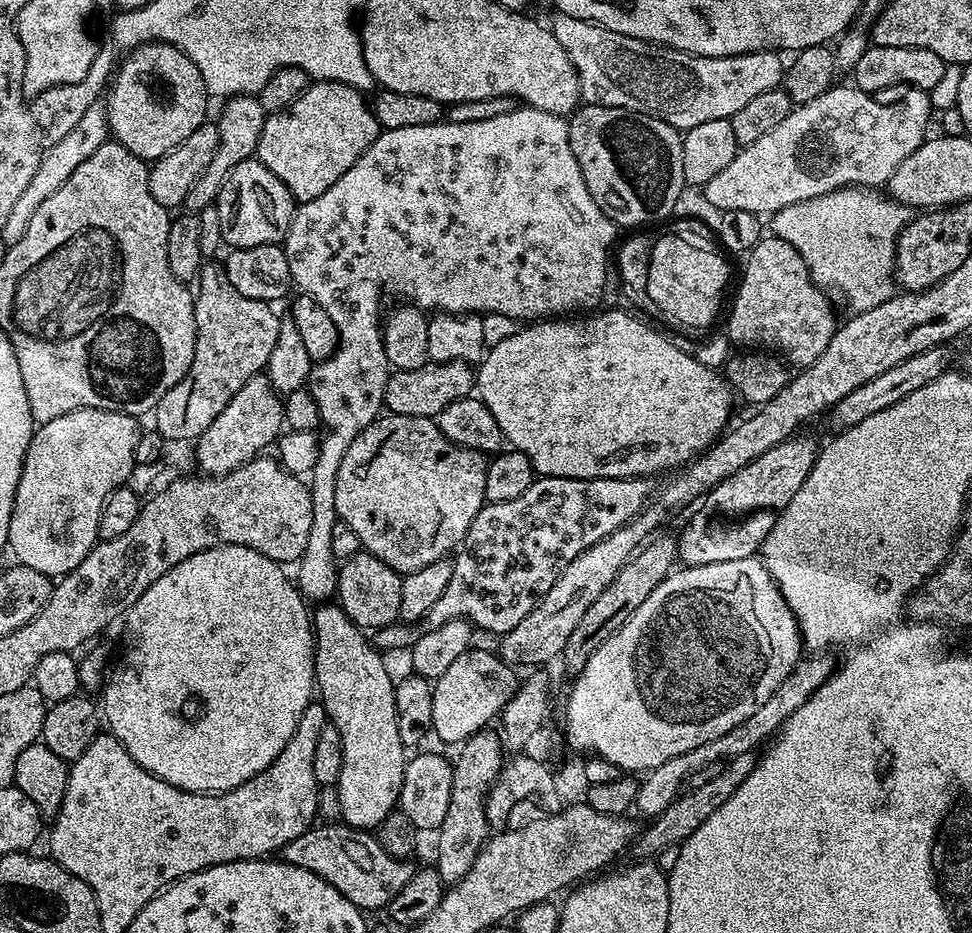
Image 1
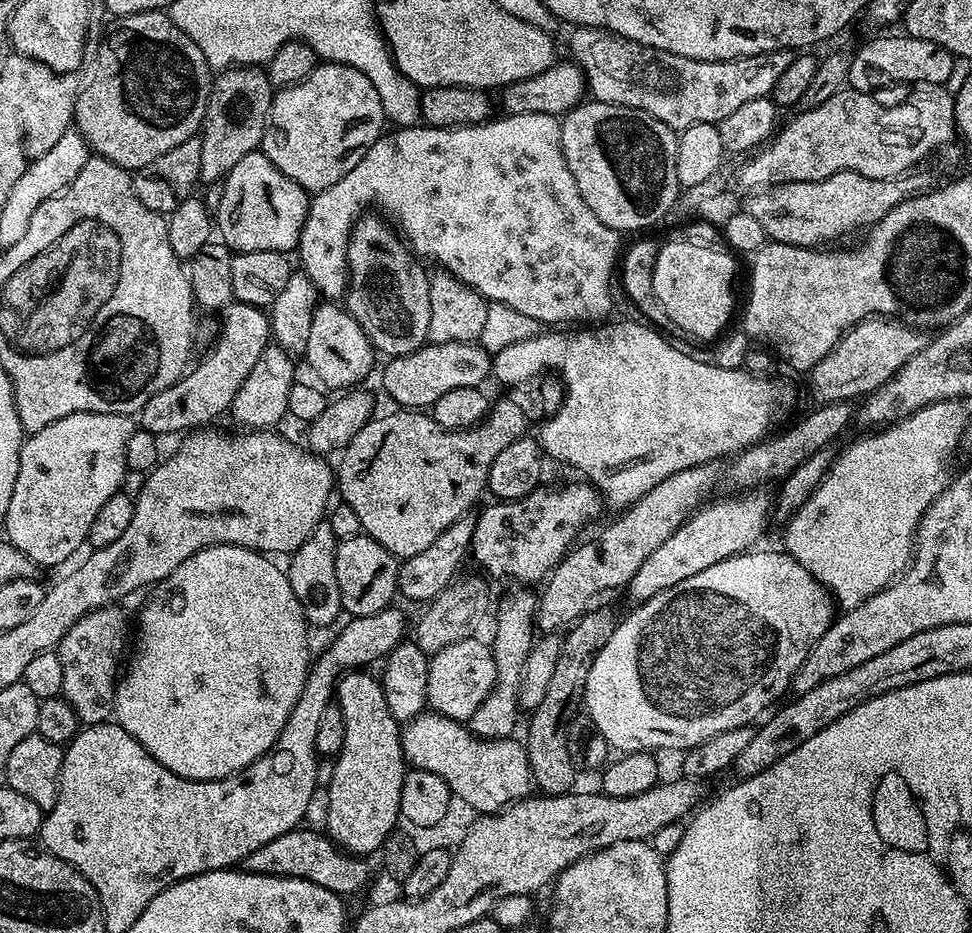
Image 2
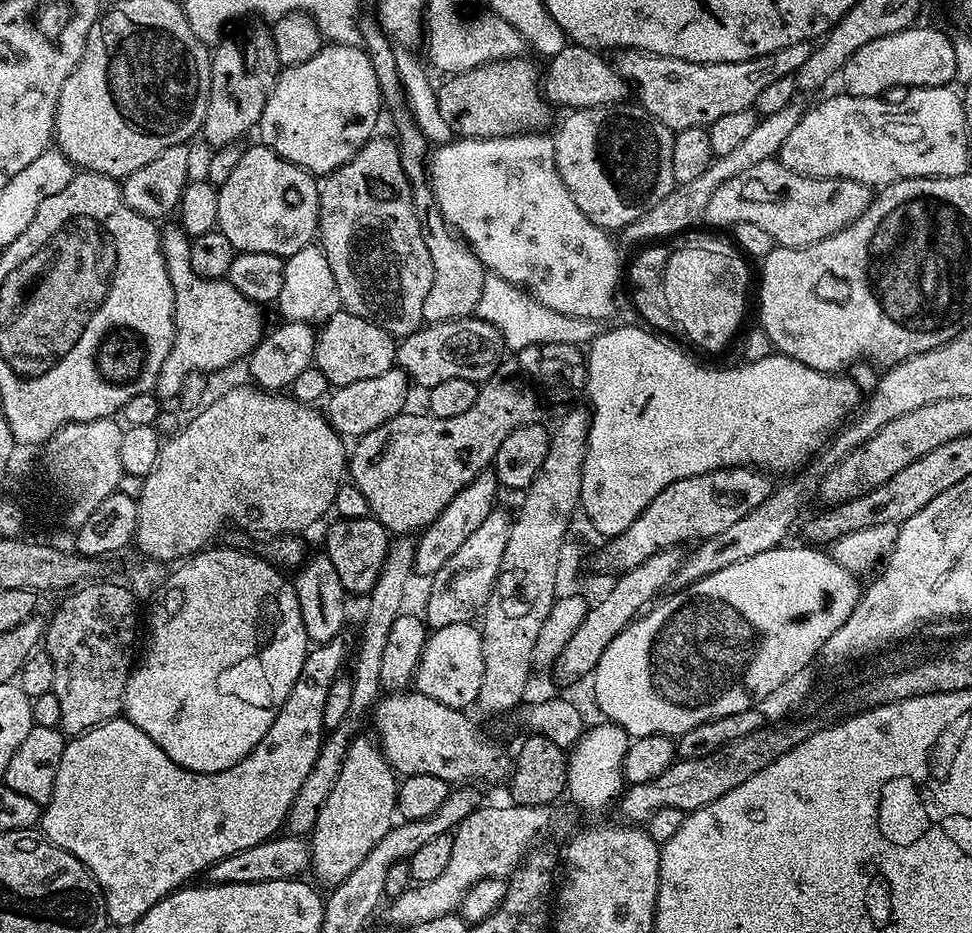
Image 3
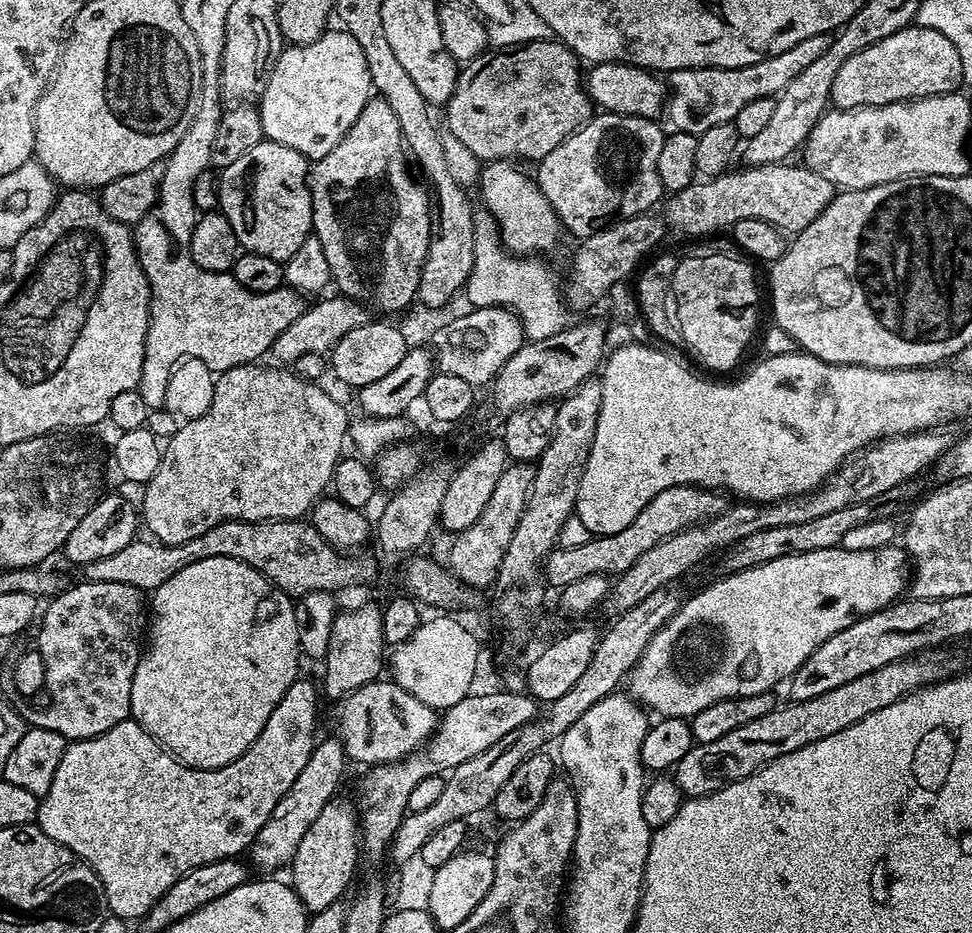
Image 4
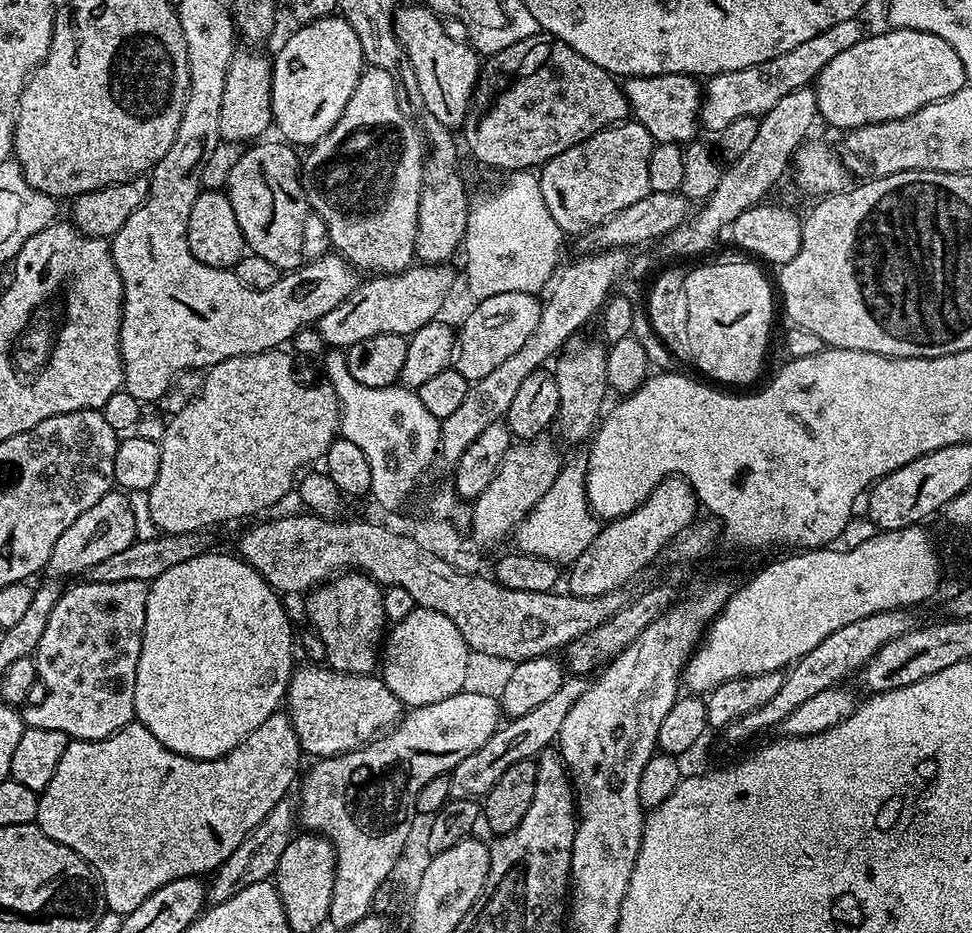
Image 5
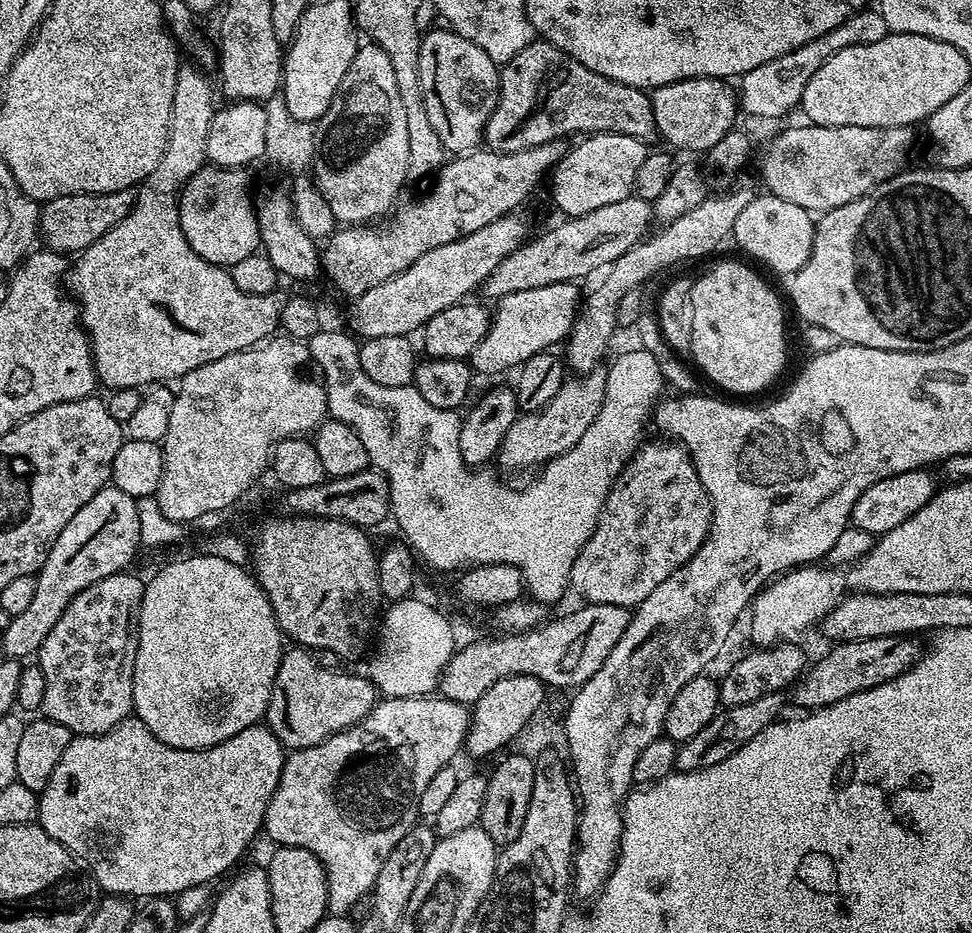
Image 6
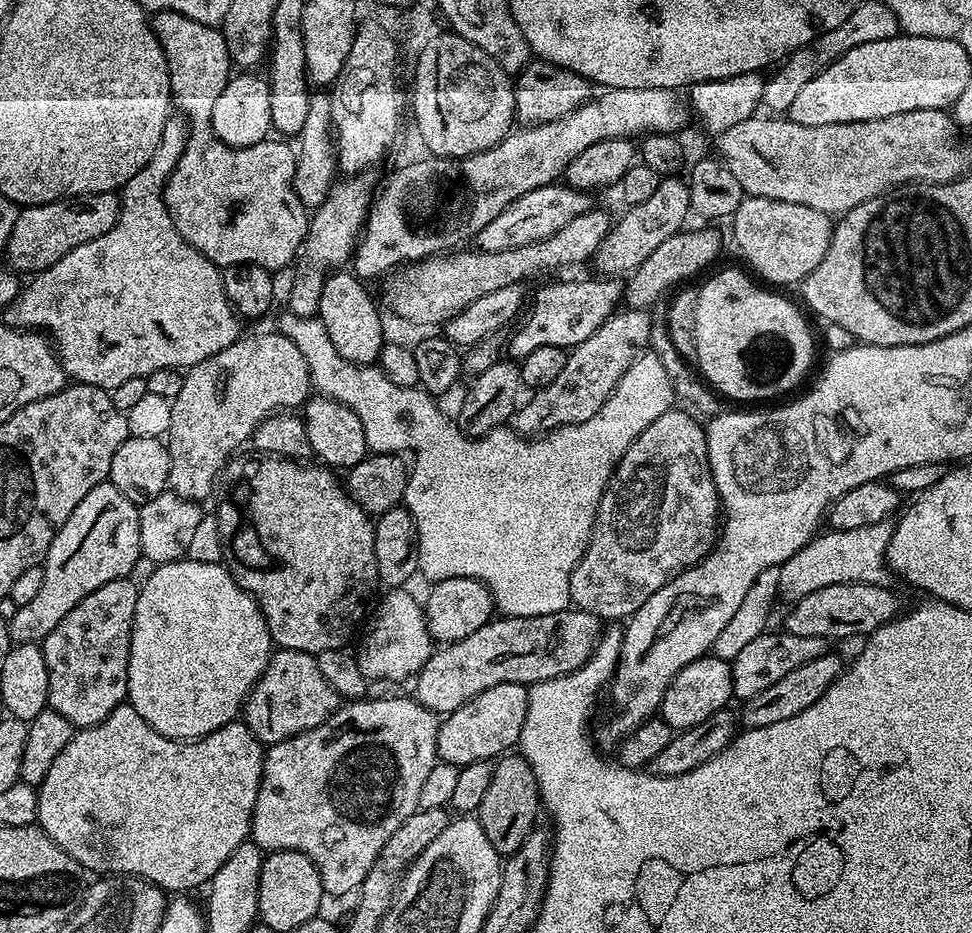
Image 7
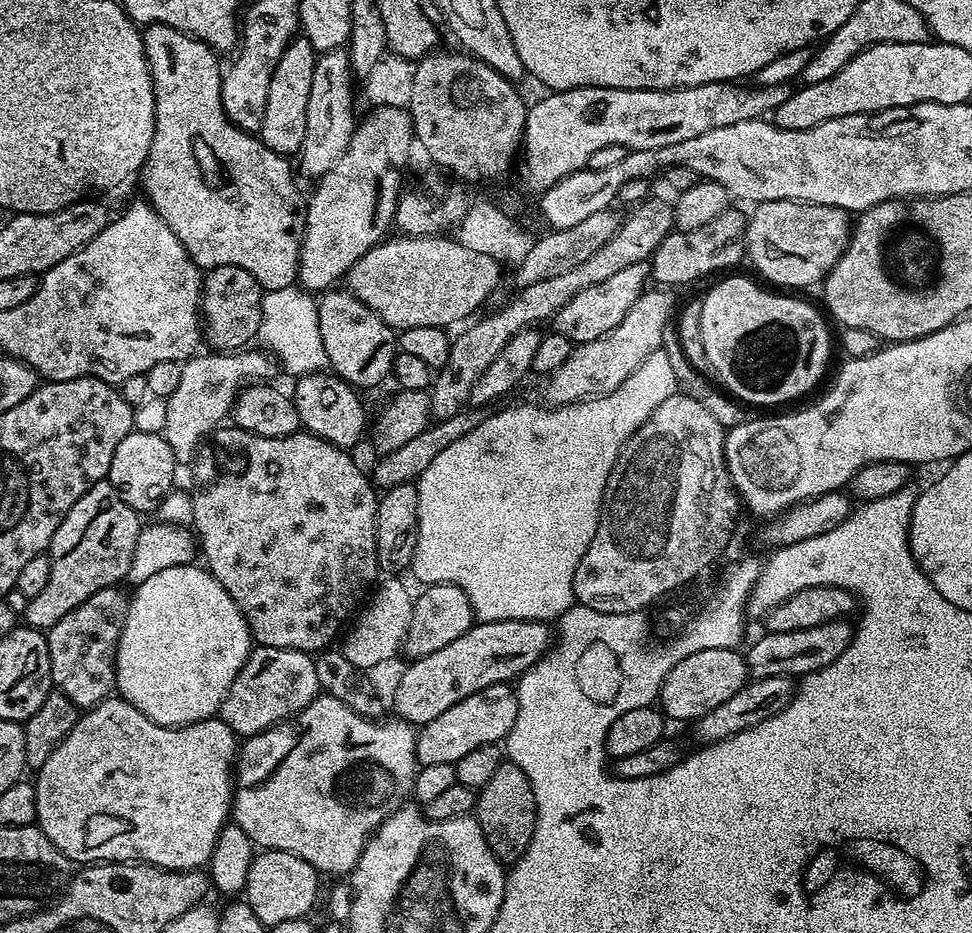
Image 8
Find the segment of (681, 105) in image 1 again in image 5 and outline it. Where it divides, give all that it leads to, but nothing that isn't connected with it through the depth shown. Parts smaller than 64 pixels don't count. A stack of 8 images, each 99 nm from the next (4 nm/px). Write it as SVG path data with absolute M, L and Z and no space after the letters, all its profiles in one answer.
M863 19L837 22L830 26L830 30L822 30L822 34L814 34L802 46L794 46L794 50L786 50L786 54L778 54L778 58L770 58L770 62L758 62L758 66L746 66L742 70L730 70L717 76L707 77L702 88L702 103L700 105L700 122L706 133L718 134L730 122L734 122L743 116L764 116L786 94L794 94L794 90L802 90L809 87L818 74L831 62L836 55L842 54L842 50L850 50L858 42L862 42L866 35Z

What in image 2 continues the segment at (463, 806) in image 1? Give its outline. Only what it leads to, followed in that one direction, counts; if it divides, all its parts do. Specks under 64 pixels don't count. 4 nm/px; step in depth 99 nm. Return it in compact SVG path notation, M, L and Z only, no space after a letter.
M516 590L513 596L508 596L500 604L496 612L496 629L492 632L490 647L496 663L496 681L490 694L474 710L474 714L466 722L467 728L482 740L507 740L516 728L516 719L522 715L520 706L520 679L522 666L530 654L534 643L534 625L536 622L536 606L538 603L531 591Z

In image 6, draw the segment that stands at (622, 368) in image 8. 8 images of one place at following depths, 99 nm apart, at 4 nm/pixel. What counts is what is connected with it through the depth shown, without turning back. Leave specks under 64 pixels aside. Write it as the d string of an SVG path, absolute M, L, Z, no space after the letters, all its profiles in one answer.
M603 367L583 373L582 378L565 379L558 394L554 394L554 398L550 398L546 406L542 406L536 412L517 415L510 430L506 430L506 438L502 438L502 446L498 453L501 466L509 468L512 472L524 472L527 468L536 470L570 450L570 446L574 446L578 438L582 438L582 434L590 430L590 422L598 418L598 410L602 410L606 394L607 381L608 373Z

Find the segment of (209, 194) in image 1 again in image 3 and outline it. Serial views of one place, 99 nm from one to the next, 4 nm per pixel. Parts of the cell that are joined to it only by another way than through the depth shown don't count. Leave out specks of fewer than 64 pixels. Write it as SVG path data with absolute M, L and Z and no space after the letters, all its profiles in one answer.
M260 24L254 25L245 34L244 45L224 38L211 53L210 94L202 129L202 137L209 144L209 149L225 148L228 144L243 141L243 136L259 125L262 110L266 110L266 98L282 71L271 31Z

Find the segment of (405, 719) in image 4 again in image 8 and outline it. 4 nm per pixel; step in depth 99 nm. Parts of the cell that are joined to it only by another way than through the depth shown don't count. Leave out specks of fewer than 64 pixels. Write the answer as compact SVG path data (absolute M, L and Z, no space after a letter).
M256 646L249 652L242 670L238 670L238 678L234 678L218 716L226 722L226 726L230 726L230 730L235 732L237 737L247 738L259 732L265 732L275 724L283 724L285 720L296 716L303 708L310 706L312 699L321 695L321 692L316 661L309 653L299 652L297 648Z

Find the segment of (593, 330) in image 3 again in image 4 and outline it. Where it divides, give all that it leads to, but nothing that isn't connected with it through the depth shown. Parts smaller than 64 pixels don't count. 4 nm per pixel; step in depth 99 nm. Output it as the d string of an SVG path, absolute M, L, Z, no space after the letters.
M491 215L476 216L474 222L474 266L462 292L472 308L509 308L520 319L520 325L529 341L550 338L569 327L569 307L556 293L556 276L540 258L521 258L502 243Z

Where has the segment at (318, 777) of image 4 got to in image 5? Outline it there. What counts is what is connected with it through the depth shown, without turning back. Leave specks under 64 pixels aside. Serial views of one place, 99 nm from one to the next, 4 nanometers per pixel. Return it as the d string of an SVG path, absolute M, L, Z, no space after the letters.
M288 798L280 800L266 818L255 827L255 830L243 839L241 845L230 854L226 862L213 873L211 877L213 880L212 882L210 880L207 885L206 902L209 907L221 905L247 886L271 879L275 875L278 861L296 832L296 806L293 801L292 803L290 801L291 799Z

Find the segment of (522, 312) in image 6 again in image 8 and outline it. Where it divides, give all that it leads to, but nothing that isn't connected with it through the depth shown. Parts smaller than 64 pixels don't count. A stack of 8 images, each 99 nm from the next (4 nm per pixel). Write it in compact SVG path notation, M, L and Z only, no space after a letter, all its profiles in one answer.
M647 263L626 266L623 270L618 270L618 274L613 274L611 278L605 278L603 282L597 282L595 286L590 286L587 290L582 290L582 294L574 294L566 306L562 306L554 317L555 331L560 332L566 338L572 340L573 345L594 342L594 338L602 338L622 318L626 318L626 310L638 302L638 298L644 291L650 280L650 268Z

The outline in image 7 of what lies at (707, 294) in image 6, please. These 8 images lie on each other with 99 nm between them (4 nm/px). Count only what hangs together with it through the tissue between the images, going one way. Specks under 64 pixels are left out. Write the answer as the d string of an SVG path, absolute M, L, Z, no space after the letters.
M728 268L710 277L704 285L699 285L698 314L694 314L695 363L699 375L721 397L729 396L732 400L772 400L790 391L811 370L818 340L812 337L807 318L786 297L779 296L776 293L779 291L761 286L747 271L744 272Z

